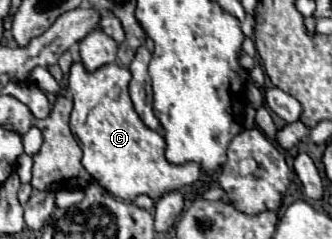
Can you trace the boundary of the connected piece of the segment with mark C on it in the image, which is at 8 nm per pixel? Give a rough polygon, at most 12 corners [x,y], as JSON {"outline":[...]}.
{"outline":[[117,64],[71,66],[71,132],[115,198],[195,184],[129,98]]}

